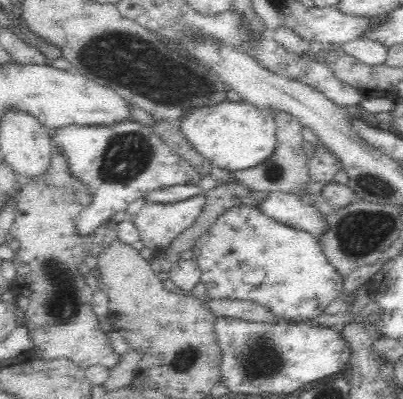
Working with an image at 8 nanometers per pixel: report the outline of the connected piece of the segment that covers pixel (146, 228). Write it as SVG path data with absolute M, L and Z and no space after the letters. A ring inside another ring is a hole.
M203 192L195 194L186 200L172 204L146 204L132 217L139 230L139 240L145 247L153 251L161 251L168 246L183 230L190 228L200 216L204 208L206 197Z

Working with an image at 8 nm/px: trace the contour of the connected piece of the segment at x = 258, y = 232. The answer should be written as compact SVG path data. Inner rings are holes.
M242 204L224 212L216 220L216 224L202 234L192 250L193 258L202 267L202 282L205 283L206 294L210 297L254 301L276 319L299 323L322 316L332 302L346 294L344 274L328 261L320 244L321 242L310 234L294 230L266 216L260 206Z

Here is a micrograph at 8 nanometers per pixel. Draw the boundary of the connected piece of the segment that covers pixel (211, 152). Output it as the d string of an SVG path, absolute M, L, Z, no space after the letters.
M243 100L227 101L210 109L192 111L180 124L190 143L212 165L234 173L262 165L274 156L278 148L275 126L267 109L256 109Z

